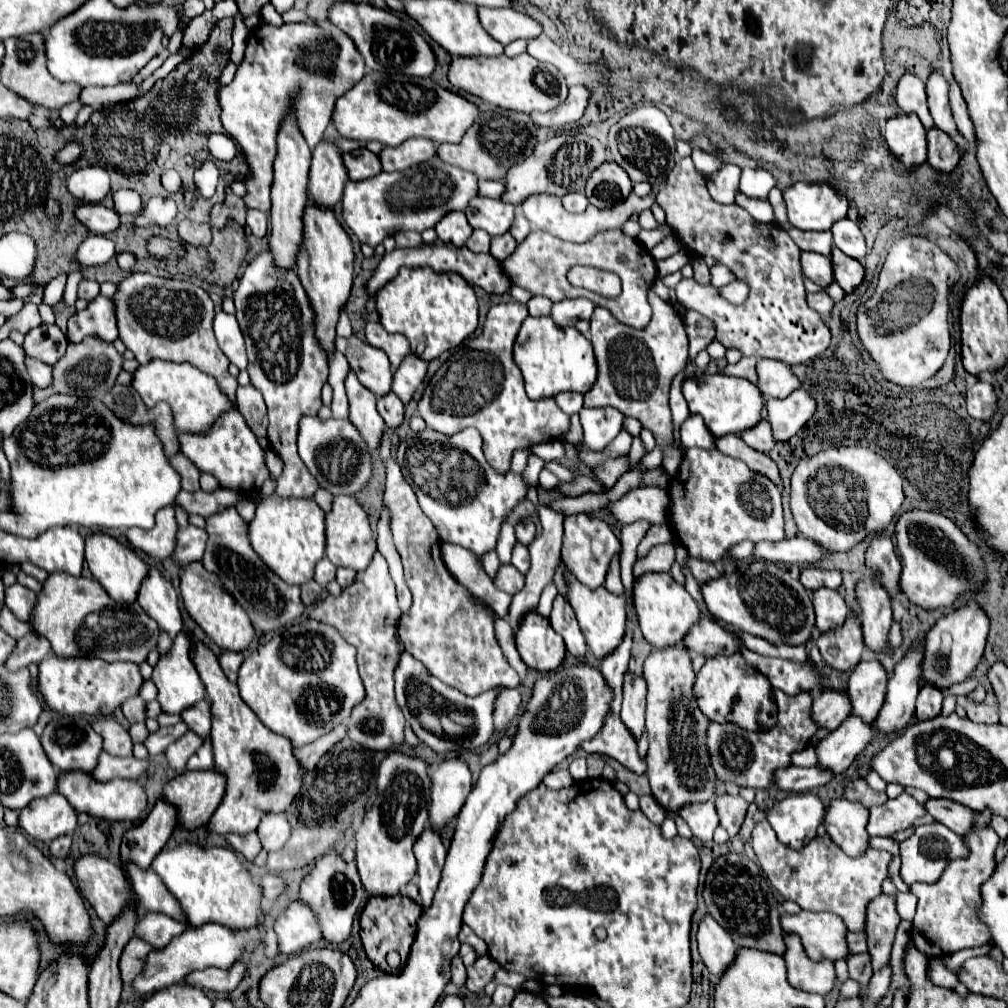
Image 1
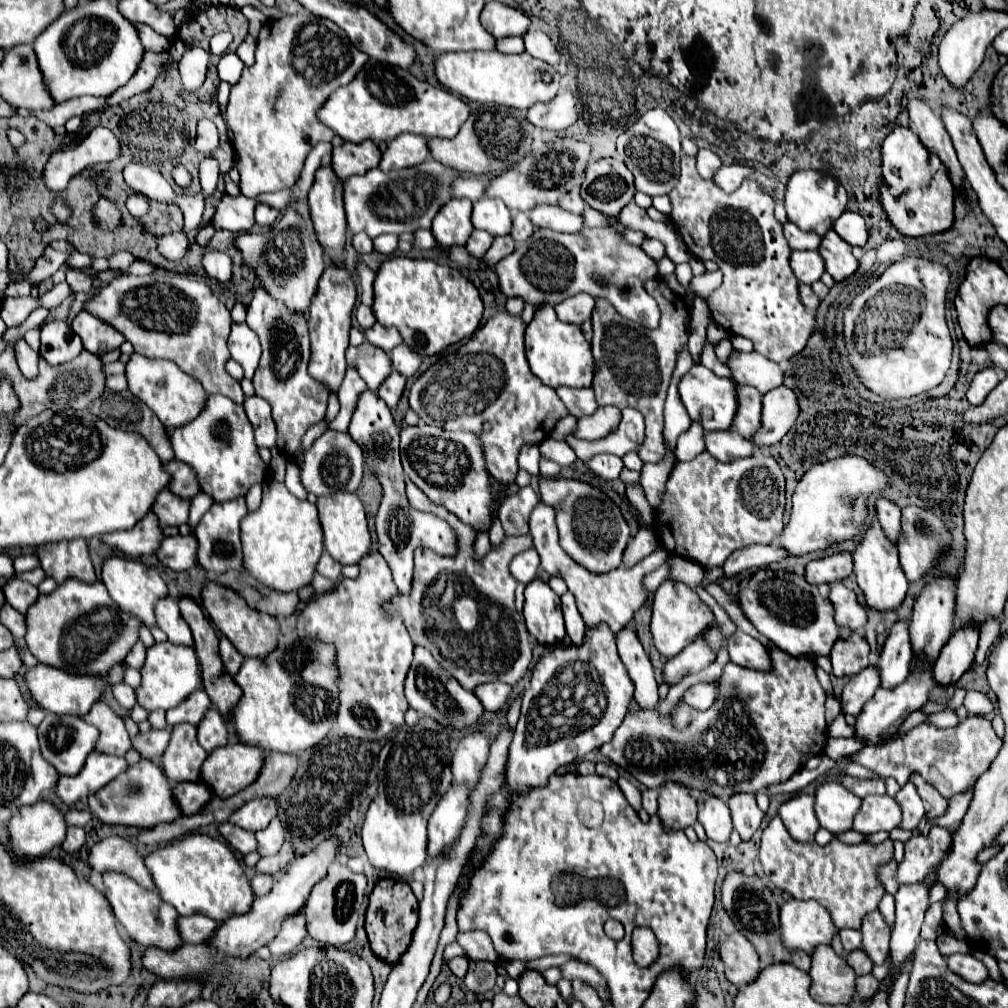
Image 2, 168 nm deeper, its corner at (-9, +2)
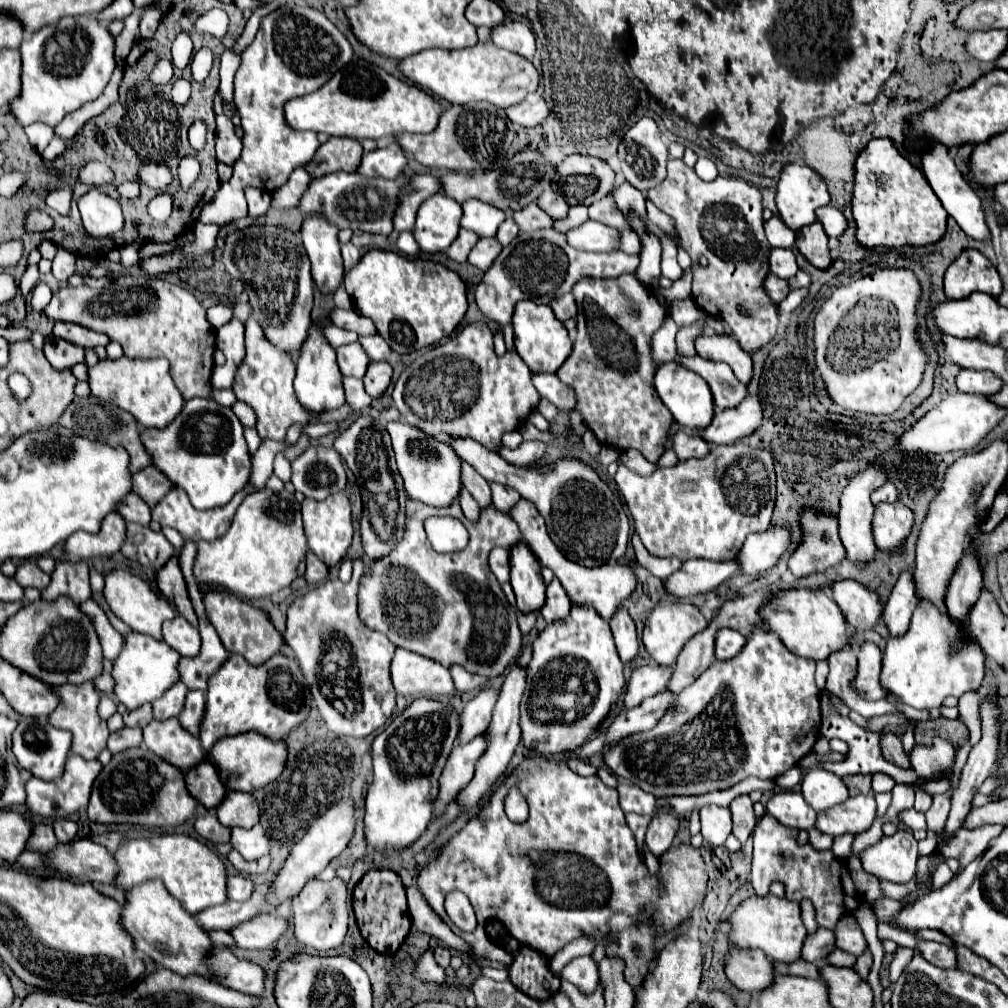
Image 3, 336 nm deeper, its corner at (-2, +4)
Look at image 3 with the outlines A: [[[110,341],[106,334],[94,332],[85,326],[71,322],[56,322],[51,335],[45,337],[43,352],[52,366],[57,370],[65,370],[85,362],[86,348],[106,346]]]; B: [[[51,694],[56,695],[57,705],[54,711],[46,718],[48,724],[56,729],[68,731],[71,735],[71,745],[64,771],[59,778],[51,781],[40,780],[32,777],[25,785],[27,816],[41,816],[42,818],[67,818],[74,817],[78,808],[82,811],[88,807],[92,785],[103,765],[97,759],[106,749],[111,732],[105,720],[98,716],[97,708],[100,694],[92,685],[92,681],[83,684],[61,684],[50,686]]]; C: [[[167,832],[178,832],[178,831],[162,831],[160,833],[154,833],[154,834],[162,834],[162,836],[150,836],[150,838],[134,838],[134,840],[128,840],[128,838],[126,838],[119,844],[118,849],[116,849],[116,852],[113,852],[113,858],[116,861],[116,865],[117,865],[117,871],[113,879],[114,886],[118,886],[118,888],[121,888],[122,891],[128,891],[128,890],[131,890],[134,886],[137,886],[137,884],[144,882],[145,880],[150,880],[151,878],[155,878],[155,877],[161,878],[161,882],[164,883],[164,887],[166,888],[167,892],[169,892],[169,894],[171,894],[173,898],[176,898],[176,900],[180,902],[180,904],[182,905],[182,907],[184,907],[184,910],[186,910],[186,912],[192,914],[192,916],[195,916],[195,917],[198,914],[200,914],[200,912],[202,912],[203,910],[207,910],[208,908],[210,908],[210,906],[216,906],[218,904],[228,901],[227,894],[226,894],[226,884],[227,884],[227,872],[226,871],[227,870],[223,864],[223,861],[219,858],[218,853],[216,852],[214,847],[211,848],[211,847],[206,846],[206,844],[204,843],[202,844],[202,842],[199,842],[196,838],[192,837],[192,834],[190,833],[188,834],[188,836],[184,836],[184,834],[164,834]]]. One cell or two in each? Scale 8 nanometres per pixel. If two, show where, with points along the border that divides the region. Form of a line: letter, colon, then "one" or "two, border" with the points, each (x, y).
A: two, border (51, 336), (61, 337), (80, 345), (84, 349)
B: two, border (71, 753), (76, 753), (85, 760), (96, 759)
C: one

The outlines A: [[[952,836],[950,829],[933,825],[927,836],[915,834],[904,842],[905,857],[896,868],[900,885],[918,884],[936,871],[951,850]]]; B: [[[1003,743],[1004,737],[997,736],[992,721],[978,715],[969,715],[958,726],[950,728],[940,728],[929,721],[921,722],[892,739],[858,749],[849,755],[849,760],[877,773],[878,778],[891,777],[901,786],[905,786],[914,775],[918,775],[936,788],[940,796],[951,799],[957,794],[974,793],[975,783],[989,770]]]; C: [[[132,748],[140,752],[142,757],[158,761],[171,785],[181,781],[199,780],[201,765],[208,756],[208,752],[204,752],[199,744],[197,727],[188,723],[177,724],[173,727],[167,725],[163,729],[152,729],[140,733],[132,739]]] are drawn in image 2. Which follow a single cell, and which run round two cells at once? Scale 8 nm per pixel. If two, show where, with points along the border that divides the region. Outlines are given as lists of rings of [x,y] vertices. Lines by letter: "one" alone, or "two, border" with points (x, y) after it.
A: one
B: one
C: two, border (172, 727), (166, 748), (157, 760)

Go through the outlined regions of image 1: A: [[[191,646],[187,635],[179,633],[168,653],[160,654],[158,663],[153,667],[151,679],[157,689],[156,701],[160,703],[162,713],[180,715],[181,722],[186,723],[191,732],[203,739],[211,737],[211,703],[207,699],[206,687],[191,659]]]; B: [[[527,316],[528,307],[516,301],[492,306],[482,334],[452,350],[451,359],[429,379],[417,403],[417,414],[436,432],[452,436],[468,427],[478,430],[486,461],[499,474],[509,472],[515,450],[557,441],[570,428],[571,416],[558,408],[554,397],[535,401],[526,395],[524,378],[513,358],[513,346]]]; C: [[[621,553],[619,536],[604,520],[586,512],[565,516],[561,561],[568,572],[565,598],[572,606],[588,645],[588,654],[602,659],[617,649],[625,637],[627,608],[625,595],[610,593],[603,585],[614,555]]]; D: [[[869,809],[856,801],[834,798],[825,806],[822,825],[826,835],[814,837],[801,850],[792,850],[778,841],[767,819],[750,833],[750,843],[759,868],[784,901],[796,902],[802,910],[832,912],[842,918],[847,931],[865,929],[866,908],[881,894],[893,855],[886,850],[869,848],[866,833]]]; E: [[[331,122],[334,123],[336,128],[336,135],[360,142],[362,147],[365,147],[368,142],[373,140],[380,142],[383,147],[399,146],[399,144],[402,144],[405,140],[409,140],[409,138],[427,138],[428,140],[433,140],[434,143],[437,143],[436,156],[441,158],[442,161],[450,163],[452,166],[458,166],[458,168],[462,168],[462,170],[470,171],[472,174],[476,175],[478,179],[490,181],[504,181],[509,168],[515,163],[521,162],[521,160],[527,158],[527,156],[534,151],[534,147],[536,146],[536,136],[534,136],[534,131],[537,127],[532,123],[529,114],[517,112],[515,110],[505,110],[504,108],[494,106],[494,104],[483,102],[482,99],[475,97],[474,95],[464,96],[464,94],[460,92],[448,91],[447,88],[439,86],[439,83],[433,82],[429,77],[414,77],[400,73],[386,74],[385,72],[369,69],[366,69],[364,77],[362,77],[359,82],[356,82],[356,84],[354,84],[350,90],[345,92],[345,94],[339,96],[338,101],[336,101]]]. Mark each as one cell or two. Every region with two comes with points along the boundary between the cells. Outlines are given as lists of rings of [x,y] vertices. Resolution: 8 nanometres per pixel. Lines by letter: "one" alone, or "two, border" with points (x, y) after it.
A: two, border (206, 699), (202, 698), (186, 706), (178, 714)
B: one
C: two, border (568, 572), (590, 588), (602, 585)
D: two, border (826, 835), (851, 856), (862, 853), (868, 846)
E: two, border (465, 97), (478, 111), (473, 122), (455, 143), (437, 143)

